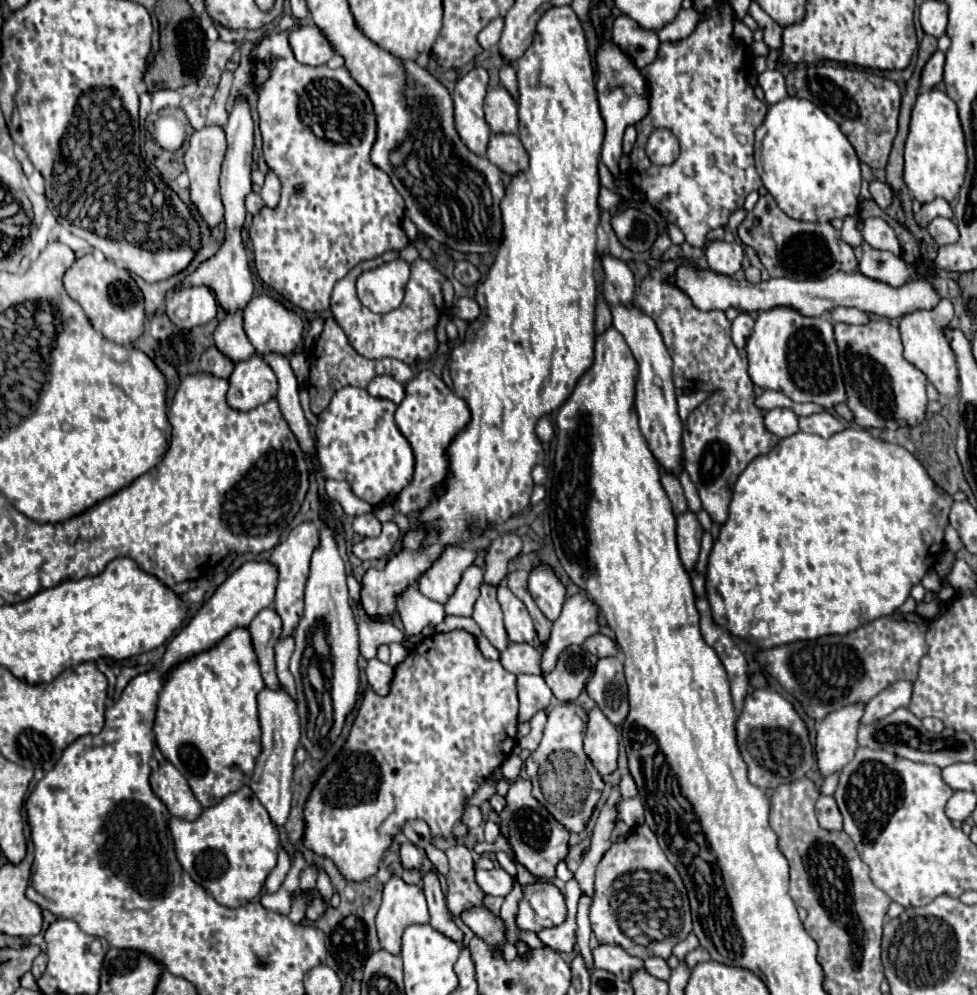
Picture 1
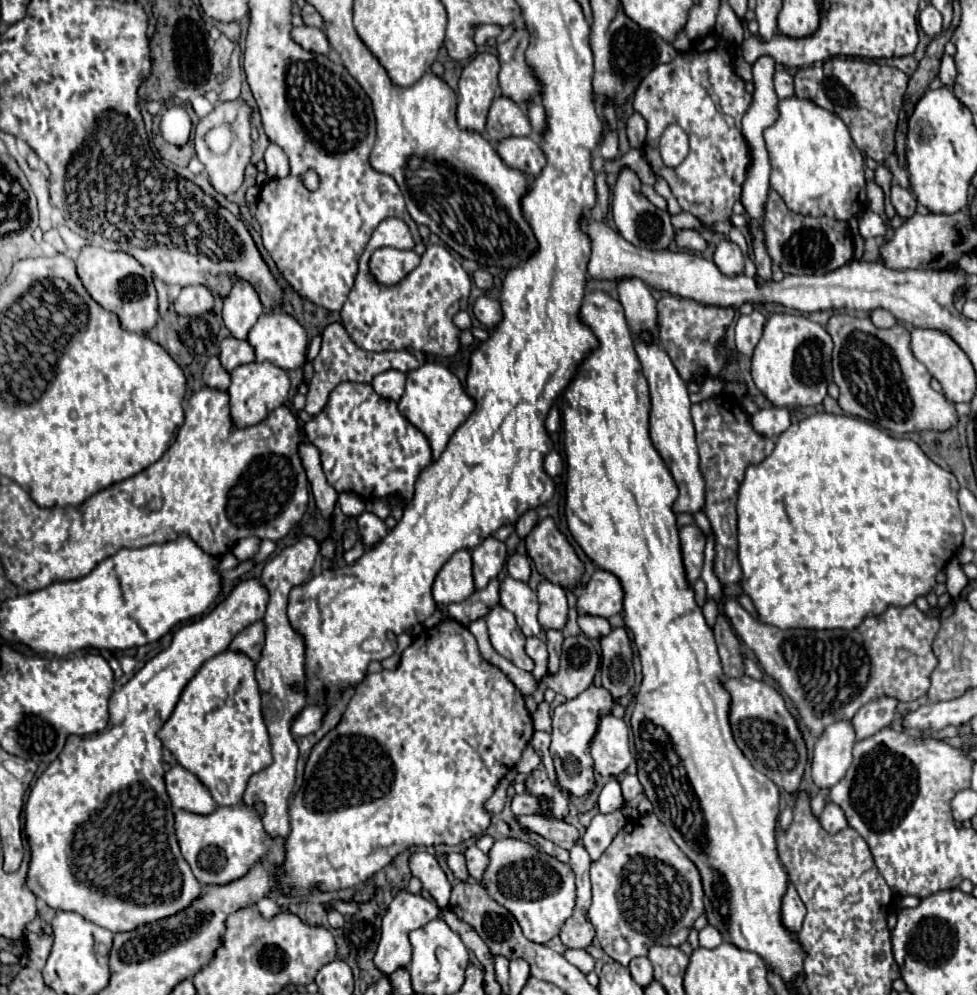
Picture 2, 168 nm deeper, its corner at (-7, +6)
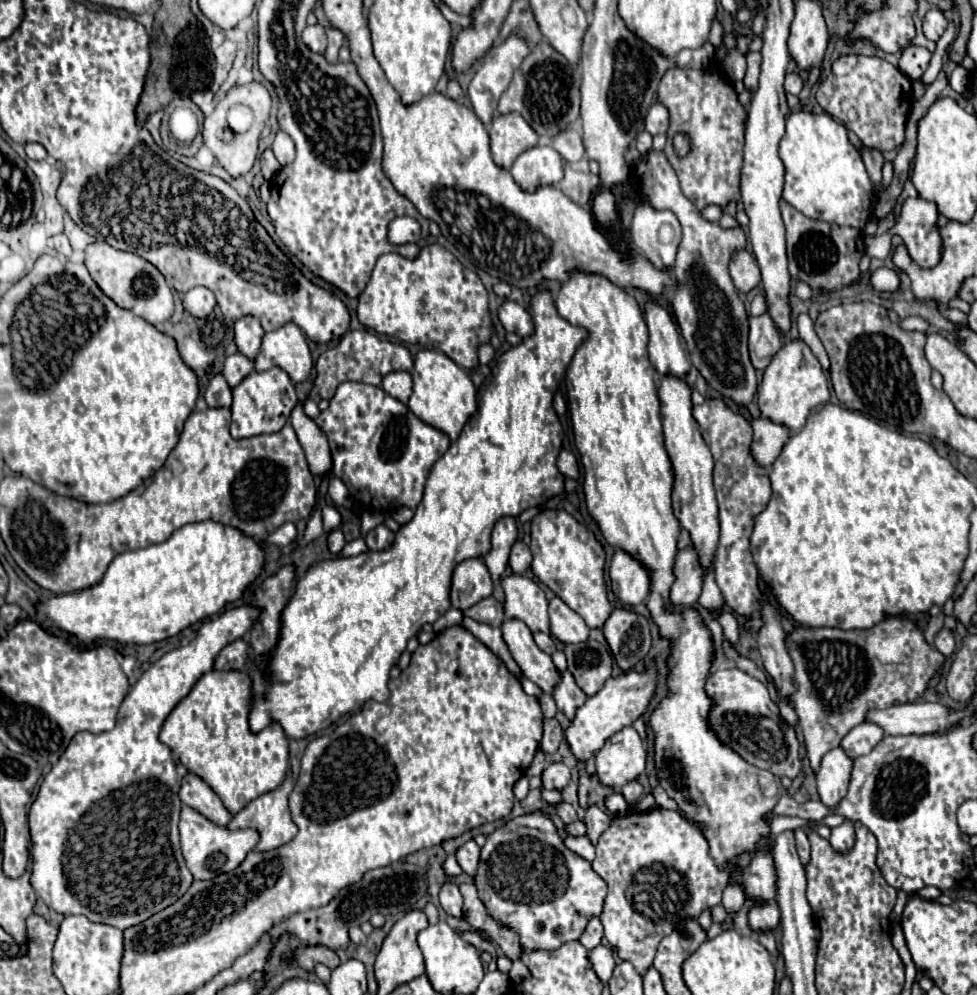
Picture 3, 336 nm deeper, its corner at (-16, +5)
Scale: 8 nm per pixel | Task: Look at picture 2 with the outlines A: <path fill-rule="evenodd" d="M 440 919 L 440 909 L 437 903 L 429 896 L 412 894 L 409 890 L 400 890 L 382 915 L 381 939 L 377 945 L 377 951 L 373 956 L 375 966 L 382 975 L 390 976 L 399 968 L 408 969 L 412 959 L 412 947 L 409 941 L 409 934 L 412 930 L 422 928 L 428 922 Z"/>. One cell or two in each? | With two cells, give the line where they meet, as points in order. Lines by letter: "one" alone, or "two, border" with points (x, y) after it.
A: one

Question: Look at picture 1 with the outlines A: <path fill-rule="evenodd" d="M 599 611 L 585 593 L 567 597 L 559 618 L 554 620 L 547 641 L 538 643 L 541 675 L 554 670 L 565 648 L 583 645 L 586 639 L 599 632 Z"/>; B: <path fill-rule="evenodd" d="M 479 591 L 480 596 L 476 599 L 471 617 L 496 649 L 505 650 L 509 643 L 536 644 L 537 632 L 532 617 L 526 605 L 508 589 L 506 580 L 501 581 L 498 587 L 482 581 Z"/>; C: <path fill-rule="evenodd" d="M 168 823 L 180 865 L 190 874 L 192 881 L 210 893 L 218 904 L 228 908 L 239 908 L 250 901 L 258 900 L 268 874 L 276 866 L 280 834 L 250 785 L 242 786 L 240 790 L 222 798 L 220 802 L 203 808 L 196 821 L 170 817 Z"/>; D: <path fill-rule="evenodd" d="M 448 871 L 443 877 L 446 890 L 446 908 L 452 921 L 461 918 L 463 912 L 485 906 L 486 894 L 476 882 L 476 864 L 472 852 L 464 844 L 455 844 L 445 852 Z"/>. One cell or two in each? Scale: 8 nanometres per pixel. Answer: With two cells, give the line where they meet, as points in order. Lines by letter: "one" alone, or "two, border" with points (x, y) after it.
A: one
B: two, border (497, 587), (496, 599), (501, 608), (502, 623), (510, 642)
C: one
D: one

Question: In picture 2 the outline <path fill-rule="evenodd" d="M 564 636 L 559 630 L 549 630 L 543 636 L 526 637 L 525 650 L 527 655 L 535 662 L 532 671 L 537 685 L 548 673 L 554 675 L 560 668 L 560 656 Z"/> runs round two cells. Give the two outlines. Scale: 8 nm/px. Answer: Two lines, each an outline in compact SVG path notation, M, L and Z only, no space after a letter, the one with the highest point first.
M549 630L544 634L548 646L548 674L554 675L560 668L560 656L562 654L563 633L559 630Z
M543 636L526 637L525 650L527 655L535 662L535 668L532 673L538 685L548 673L548 646L546 645L545 638Z

